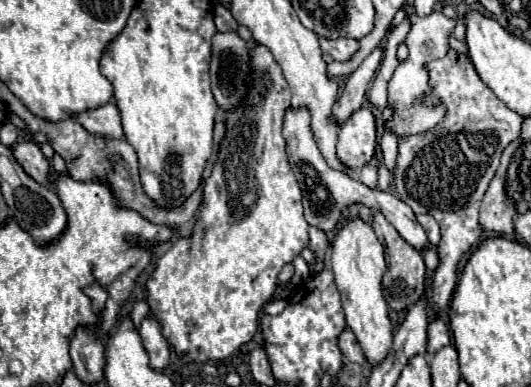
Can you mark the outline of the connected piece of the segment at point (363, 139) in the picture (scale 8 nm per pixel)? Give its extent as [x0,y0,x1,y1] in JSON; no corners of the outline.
[337,109,375,171]

